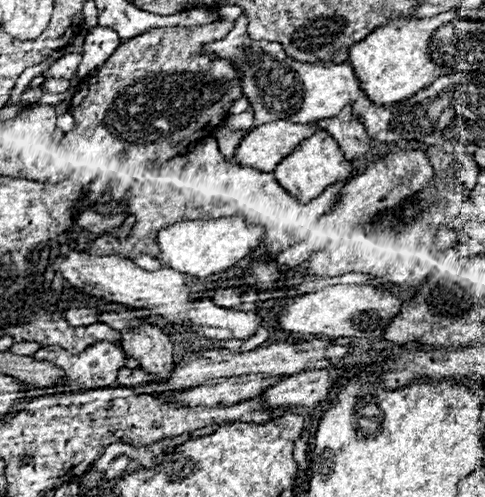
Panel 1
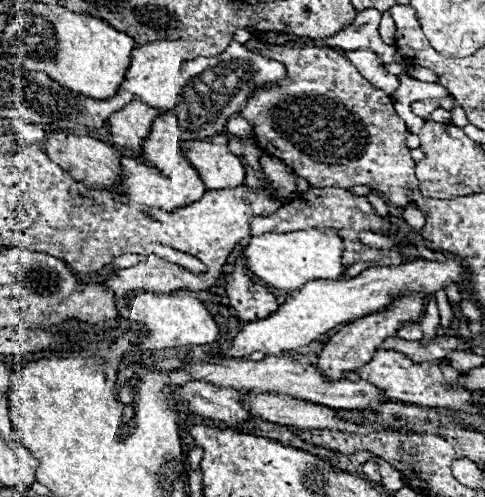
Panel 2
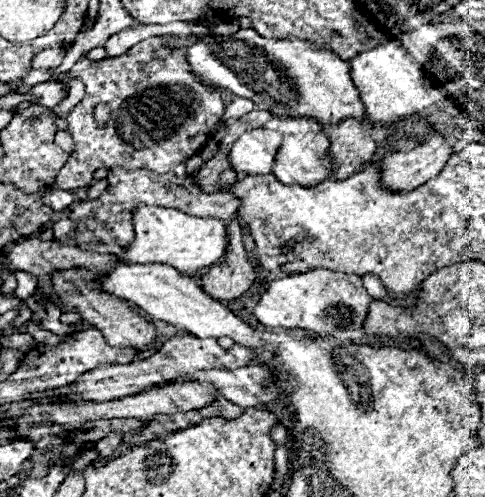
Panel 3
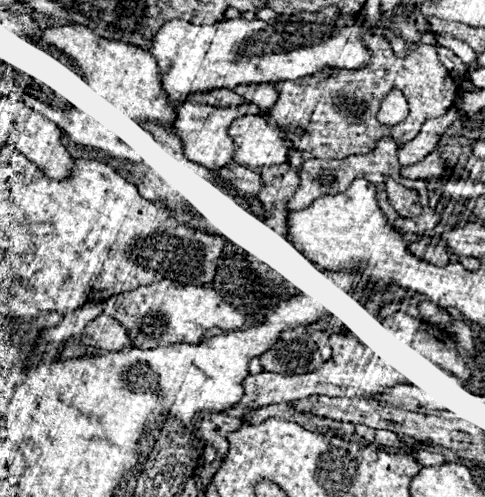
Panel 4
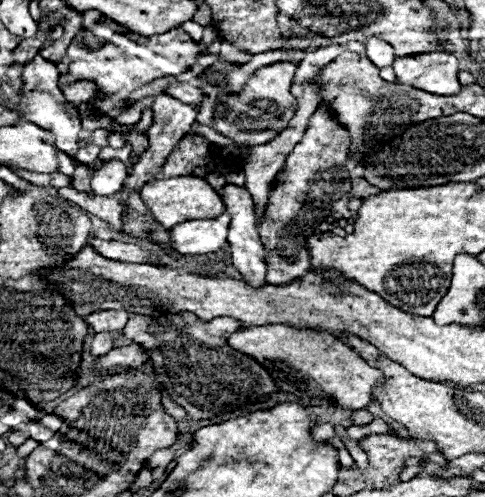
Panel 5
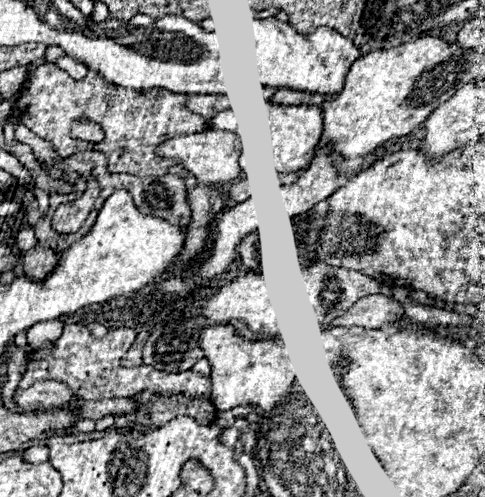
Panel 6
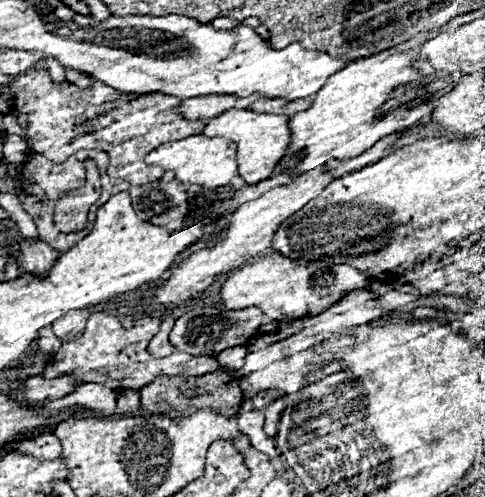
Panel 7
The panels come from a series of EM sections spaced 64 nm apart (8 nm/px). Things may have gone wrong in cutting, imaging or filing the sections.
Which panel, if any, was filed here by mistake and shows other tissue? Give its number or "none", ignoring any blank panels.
5

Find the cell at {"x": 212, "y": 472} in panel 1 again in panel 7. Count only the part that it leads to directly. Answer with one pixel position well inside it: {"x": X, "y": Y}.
{"x": 149, "y": 459}

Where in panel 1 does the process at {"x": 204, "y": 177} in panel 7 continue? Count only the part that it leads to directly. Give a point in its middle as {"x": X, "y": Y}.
{"x": 263, "y": 148}

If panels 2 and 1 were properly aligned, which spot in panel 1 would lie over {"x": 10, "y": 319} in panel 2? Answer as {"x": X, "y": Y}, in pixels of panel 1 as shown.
{"x": 484, "y": 338}

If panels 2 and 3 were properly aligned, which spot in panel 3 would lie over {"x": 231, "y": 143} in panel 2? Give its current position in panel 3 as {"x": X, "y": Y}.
{"x": 250, "y": 127}

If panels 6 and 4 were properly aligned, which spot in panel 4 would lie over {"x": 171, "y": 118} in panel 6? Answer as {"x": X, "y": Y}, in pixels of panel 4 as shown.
{"x": 306, "y": 104}

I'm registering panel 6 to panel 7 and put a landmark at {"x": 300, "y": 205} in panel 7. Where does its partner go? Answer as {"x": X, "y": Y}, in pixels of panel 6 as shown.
{"x": 302, "y": 209}

